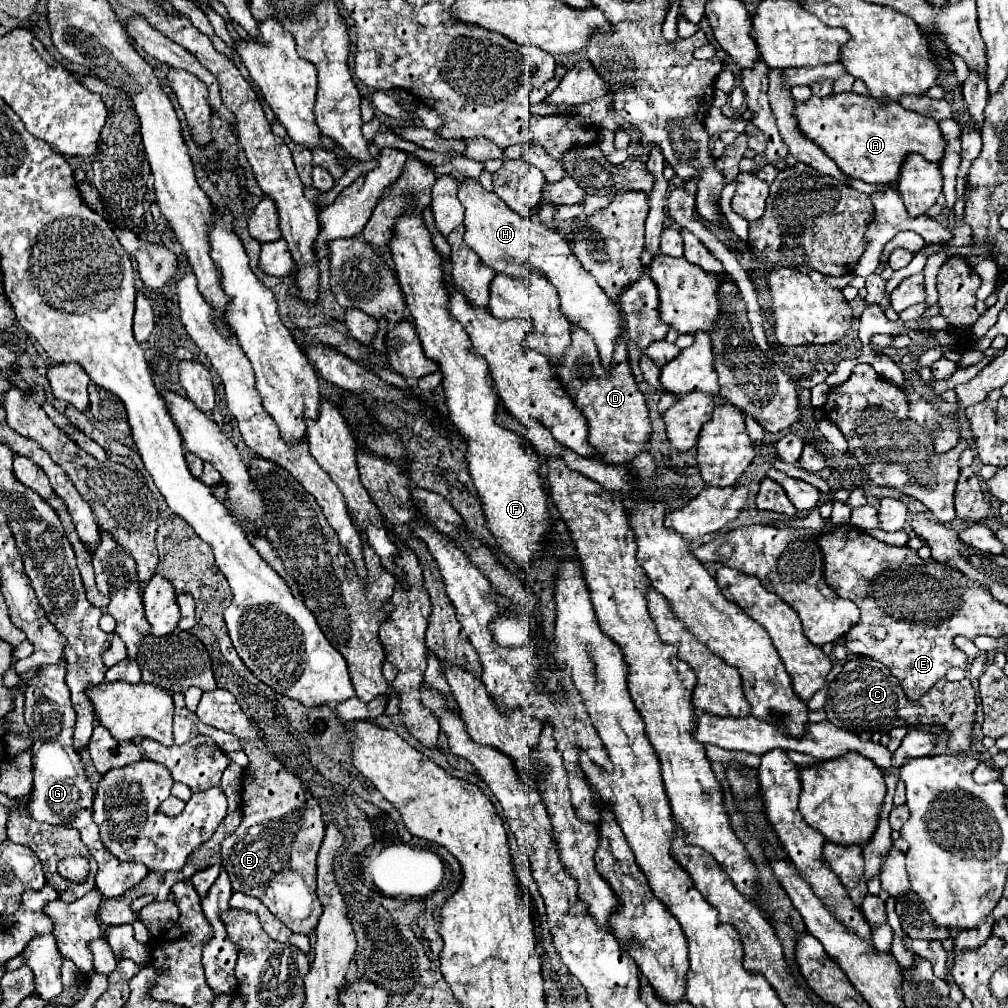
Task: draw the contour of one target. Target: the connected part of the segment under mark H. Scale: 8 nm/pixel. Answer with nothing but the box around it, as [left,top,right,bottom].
[457,179,623,367]

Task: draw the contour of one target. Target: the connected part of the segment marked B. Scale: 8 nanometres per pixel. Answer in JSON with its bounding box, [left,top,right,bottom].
[197,689,325,935]

